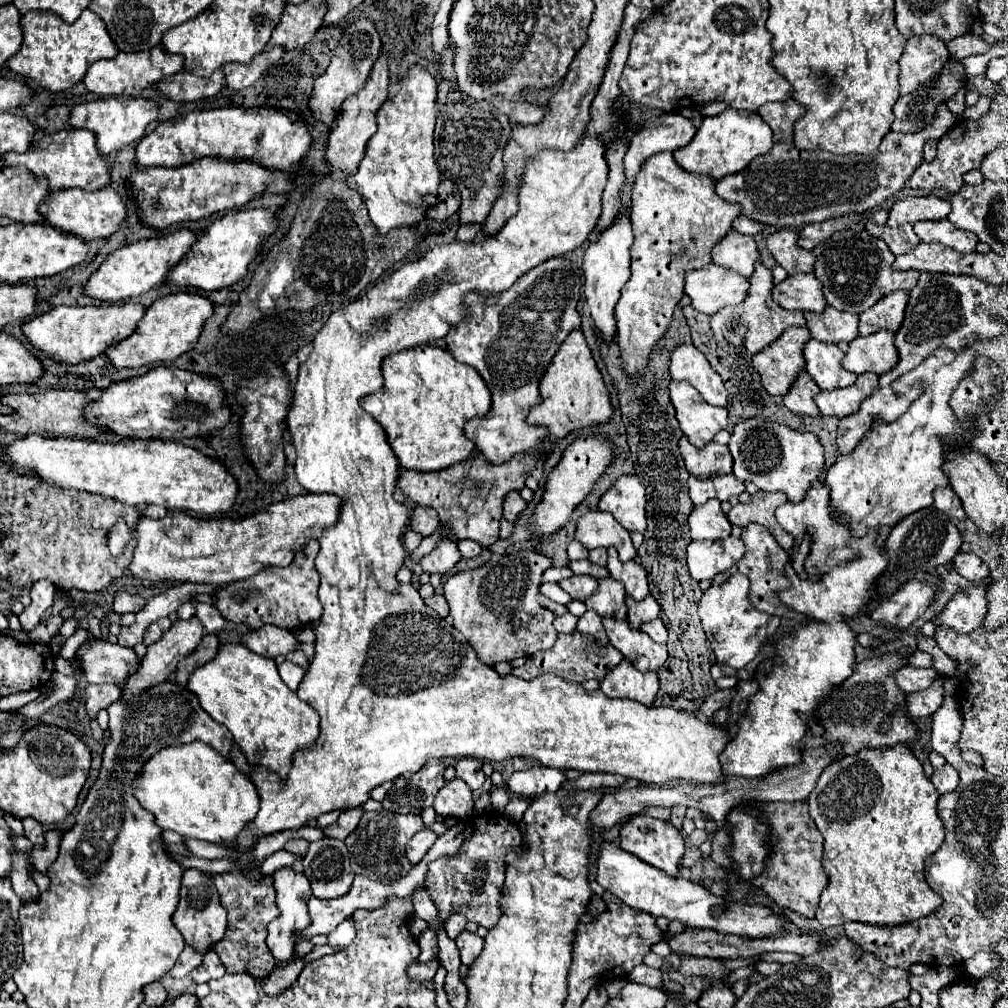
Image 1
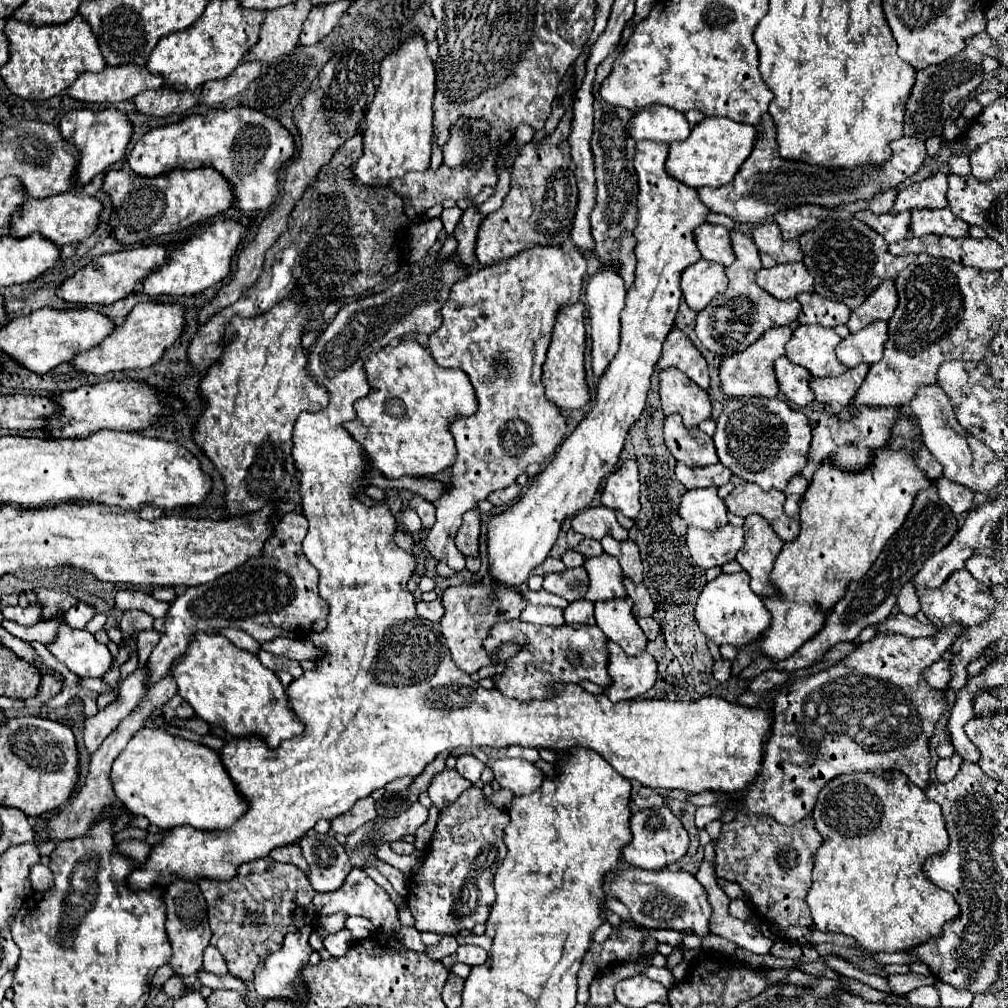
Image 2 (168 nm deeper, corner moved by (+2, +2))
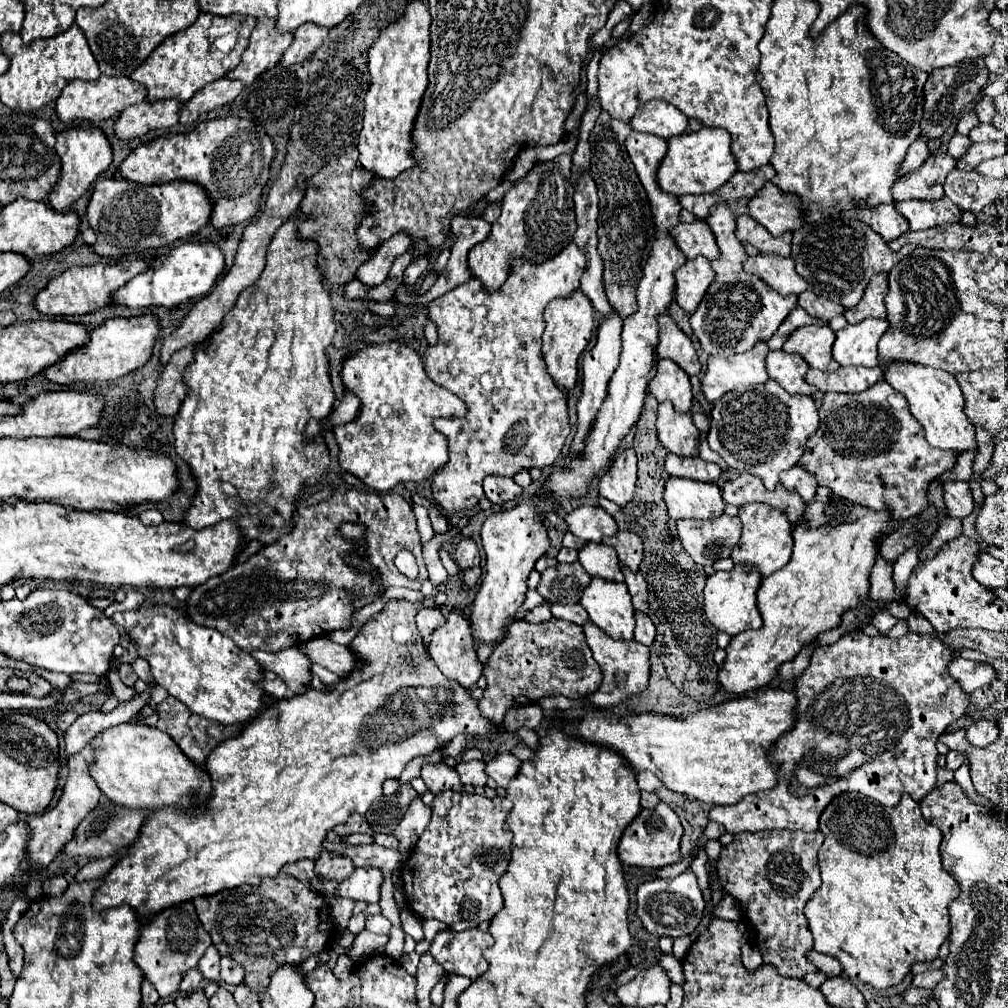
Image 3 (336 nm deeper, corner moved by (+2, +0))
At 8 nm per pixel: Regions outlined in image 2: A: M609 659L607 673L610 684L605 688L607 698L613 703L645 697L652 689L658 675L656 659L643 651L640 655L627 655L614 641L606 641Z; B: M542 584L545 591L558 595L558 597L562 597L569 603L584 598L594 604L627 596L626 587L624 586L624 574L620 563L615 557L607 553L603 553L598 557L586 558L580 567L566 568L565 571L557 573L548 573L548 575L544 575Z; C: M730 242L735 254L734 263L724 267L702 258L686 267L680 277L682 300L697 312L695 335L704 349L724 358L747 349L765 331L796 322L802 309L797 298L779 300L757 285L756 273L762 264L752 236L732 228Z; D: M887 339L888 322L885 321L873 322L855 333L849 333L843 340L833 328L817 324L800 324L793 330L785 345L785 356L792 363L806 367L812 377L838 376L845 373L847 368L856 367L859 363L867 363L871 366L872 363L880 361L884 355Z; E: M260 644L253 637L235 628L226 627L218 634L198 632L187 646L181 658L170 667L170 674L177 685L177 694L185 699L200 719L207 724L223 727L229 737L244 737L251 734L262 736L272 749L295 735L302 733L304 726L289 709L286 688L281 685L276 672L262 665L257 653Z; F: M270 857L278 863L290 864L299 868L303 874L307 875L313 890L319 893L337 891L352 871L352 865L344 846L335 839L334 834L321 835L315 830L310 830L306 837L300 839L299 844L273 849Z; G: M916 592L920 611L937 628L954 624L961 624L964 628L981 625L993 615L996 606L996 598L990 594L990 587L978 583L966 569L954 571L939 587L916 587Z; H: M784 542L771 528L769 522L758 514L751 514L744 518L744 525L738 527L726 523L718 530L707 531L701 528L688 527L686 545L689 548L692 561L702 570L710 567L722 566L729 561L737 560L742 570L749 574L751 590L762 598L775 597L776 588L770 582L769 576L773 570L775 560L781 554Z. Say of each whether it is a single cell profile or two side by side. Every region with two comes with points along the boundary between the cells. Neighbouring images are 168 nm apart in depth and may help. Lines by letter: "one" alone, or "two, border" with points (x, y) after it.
A: one
B: two, border (581, 566), (586, 570), (589, 579), (584, 597)
C: two, border (725, 267), (724, 273), (727, 286), (697, 312)
D: two, border (842, 340), (834, 347), (834, 353), (847, 367)
E: two, border (219, 633), (226, 636), (240, 648), (256, 654)
F: two, border (299, 844), (301, 854), (309, 867), (307, 875)
G: one
H: two, border (742, 526), (743, 544), (735, 554), (735, 559)

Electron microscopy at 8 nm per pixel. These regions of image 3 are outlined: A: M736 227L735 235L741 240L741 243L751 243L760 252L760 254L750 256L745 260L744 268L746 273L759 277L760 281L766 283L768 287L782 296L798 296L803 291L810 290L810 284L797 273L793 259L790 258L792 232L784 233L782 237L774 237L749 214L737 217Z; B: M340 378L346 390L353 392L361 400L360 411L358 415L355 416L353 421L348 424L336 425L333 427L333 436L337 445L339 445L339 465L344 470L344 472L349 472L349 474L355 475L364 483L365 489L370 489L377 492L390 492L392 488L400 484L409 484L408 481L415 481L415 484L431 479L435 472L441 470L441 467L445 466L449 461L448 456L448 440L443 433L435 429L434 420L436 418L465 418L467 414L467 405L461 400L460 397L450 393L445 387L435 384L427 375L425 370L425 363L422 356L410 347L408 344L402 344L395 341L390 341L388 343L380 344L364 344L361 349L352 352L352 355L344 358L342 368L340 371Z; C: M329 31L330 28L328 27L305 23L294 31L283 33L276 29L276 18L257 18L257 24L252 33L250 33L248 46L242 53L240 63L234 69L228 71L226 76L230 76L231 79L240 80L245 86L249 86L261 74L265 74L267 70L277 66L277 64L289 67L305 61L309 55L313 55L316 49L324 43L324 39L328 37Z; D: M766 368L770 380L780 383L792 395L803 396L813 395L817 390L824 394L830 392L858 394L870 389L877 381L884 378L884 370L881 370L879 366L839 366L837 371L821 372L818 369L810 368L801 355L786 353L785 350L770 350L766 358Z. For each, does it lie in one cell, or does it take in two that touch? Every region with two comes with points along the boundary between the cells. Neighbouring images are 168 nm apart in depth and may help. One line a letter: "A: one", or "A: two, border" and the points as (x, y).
A: two, border (760, 254), (773, 253), (789, 257)
B: one
C: two, border (294, 31), (293, 40), (282, 53), (280, 63)
D: two, border (810, 368), (805, 373), (804, 378), (817, 389)

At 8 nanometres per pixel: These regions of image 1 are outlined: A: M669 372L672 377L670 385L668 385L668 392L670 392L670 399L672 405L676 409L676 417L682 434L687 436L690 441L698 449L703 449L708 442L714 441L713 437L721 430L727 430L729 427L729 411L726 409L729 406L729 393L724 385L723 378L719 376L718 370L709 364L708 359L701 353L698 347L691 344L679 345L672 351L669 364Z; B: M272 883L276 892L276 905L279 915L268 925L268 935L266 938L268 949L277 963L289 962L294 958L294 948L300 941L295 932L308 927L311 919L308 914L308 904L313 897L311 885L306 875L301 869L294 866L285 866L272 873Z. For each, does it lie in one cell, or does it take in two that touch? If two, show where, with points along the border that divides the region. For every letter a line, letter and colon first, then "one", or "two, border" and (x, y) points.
A: two, border (672, 380), (688, 382), (707, 402), (714, 406), (723, 406), (725, 408)
B: one

